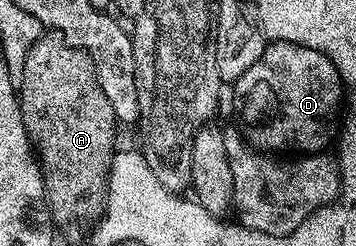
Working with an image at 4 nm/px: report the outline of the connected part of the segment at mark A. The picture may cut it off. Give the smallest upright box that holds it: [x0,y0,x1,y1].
[17,34,117,229]

